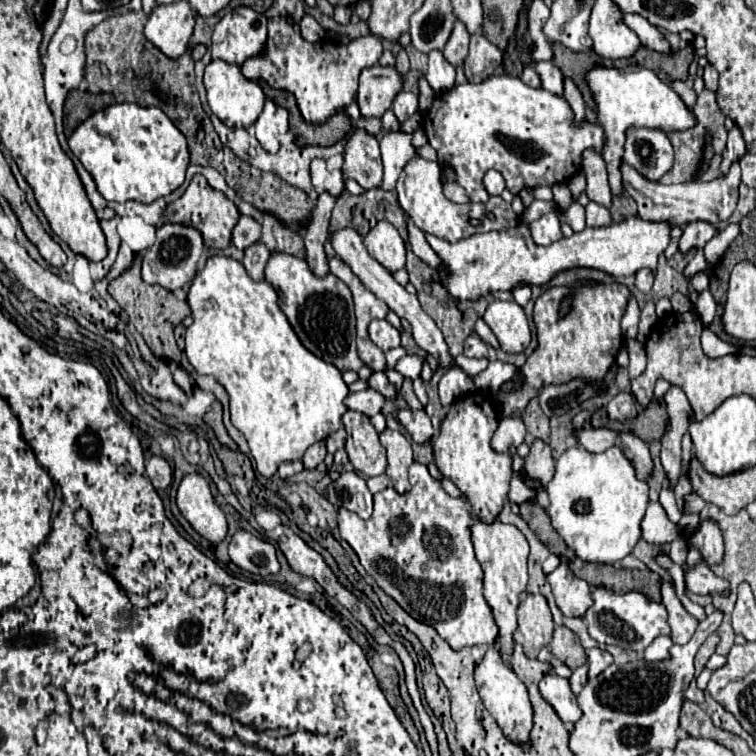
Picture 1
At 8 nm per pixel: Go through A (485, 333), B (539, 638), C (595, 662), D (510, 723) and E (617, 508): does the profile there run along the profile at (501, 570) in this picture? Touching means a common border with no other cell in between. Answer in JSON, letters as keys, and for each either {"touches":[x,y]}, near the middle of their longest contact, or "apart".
{"A":"apart","B":{"touches":[516,616]},"C":"apart","D":{"touches":[502,657]},"E":"apart"}

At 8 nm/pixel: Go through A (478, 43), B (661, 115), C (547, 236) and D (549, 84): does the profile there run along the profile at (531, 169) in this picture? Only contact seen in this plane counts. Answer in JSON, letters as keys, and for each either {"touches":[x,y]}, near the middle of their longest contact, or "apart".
{"A":{"touches":[478,82]},"B":{"touches":[603,133]},"C":"apart","D":{"touches":[550,92]}}

